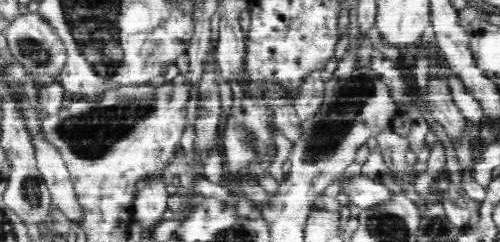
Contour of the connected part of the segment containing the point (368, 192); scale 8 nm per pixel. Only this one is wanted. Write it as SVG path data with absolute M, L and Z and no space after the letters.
M363 173L346 179L341 186L341 191L348 195L349 202L361 209L369 209L375 204L386 202L393 197L384 184L380 183L380 179L371 179Z

